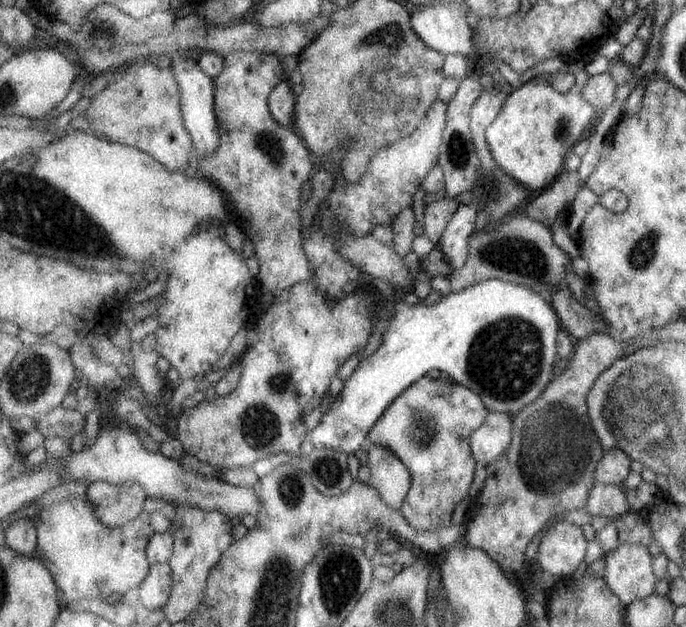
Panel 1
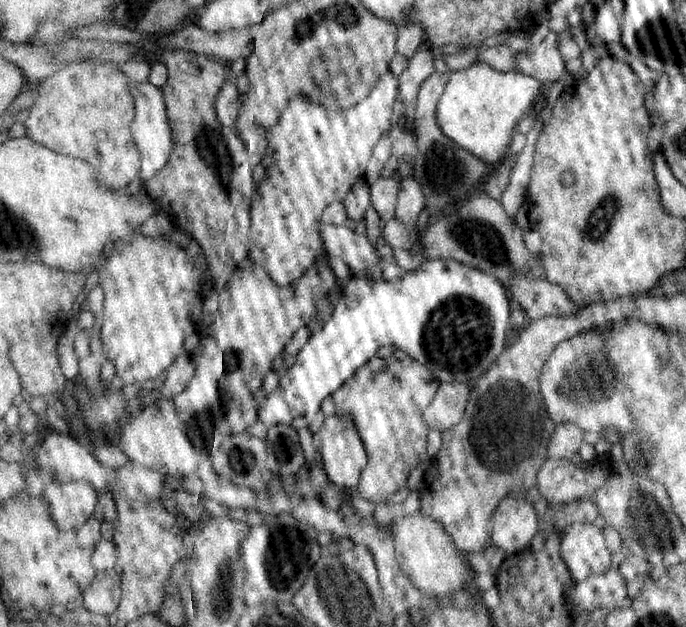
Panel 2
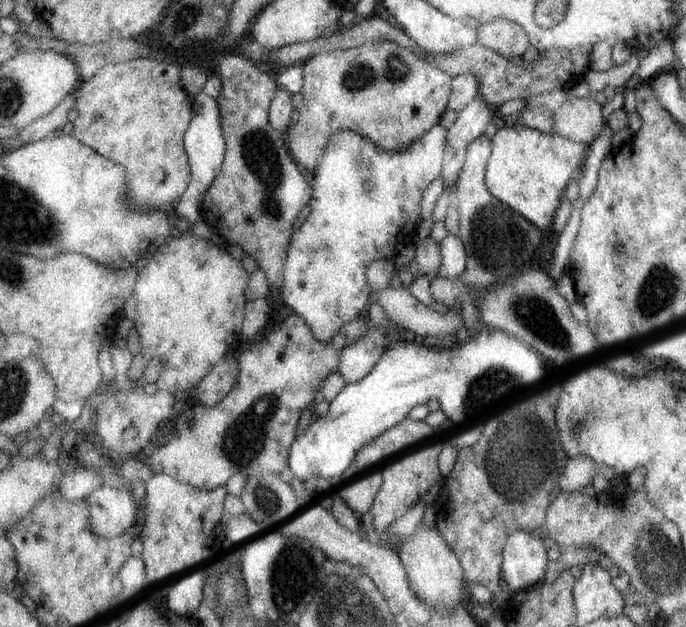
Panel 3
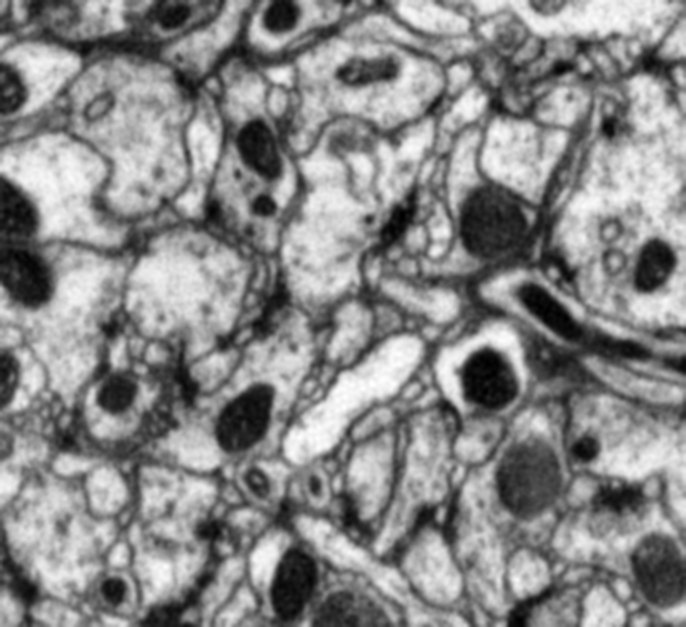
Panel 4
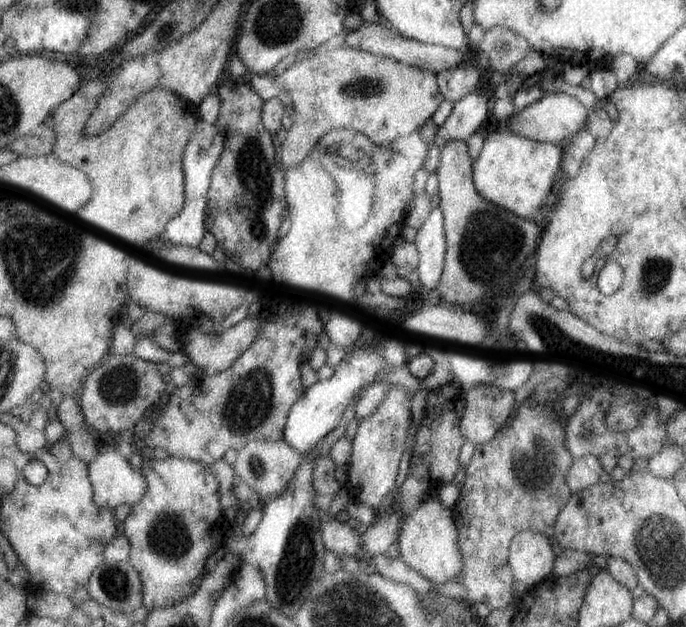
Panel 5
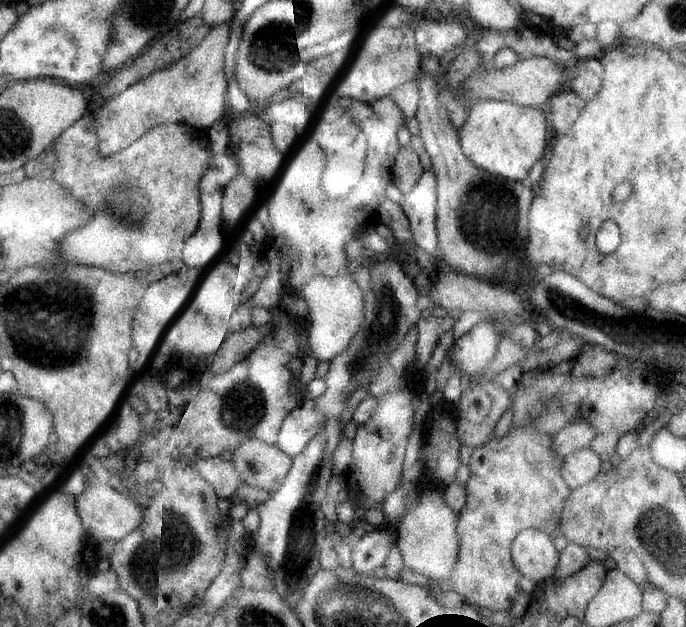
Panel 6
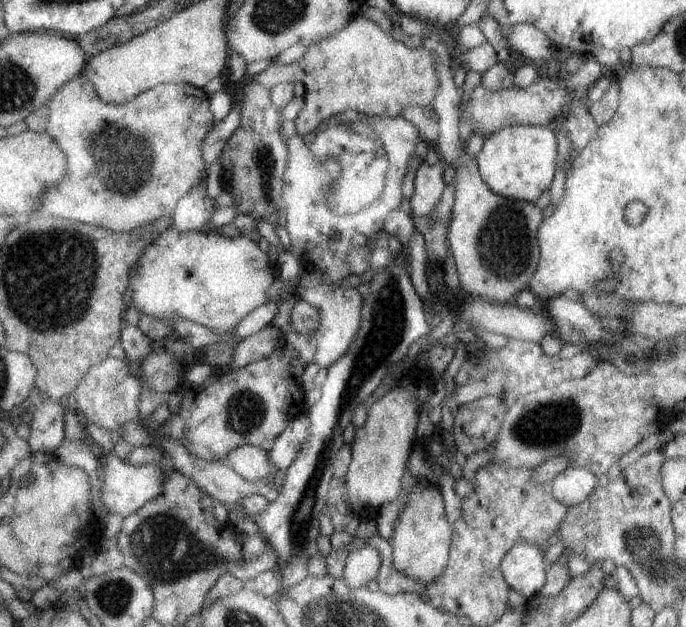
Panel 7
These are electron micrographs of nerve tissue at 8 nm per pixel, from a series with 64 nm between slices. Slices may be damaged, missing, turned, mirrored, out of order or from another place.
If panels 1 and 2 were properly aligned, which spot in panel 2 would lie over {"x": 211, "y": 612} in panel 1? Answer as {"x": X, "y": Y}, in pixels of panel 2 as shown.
{"x": 160, "y": 619}

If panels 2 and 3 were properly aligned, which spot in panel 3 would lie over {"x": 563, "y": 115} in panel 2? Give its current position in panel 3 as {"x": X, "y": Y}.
{"x": 613, "y": 184}

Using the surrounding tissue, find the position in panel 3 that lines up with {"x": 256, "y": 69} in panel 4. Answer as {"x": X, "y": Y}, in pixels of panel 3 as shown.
{"x": 259, "y": 75}

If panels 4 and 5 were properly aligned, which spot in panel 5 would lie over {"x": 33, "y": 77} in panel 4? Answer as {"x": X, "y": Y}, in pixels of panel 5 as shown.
{"x": 26, "y": 99}

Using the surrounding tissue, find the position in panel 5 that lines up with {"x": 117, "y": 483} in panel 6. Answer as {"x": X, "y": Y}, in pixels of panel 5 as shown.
{"x": 131, "y": 451}

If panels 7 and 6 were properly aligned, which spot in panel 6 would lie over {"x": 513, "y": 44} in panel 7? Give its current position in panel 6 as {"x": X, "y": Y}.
{"x": 487, "y": 20}

